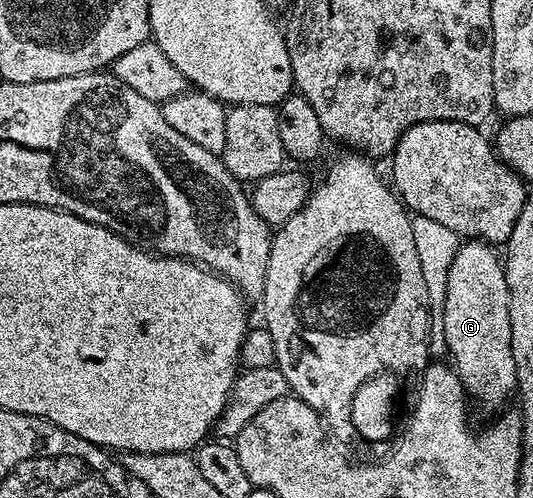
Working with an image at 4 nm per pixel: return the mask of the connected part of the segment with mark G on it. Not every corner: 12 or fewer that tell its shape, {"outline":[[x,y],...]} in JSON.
{"outline":[[490,243],[458,245],[439,325],[474,403],[514,397],[511,296]]}

